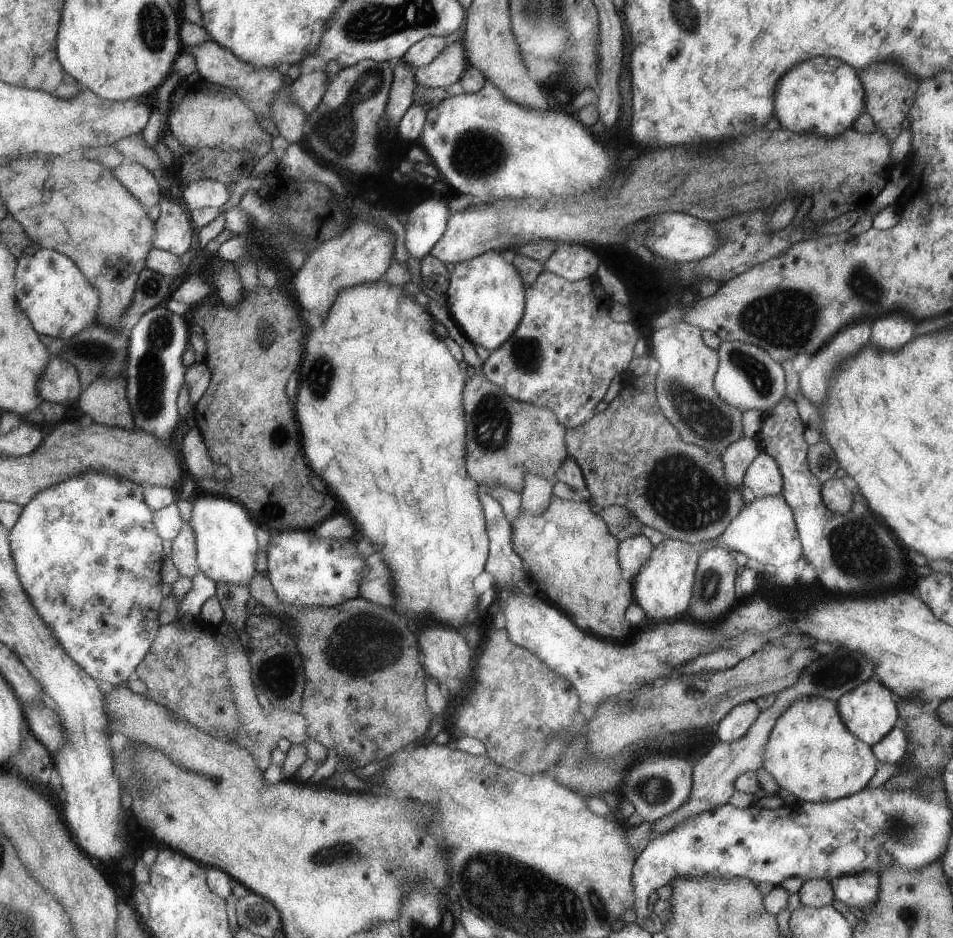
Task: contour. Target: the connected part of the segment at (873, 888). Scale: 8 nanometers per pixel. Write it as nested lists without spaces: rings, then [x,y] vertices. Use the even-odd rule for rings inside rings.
[[[870,871],[830,880],[834,896],[852,910],[872,908],[881,895],[880,883],[881,879],[877,873]]]

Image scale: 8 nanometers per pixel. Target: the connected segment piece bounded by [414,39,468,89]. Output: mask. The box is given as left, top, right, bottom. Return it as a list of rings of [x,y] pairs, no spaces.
[[[459,39],[450,44],[433,63],[417,69],[414,72],[415,82],[427,88],[444,89],[459,82],[467,66],[466,52]]]

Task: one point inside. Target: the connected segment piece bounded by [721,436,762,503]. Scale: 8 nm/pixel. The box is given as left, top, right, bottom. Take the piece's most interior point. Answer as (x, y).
(737, 458)

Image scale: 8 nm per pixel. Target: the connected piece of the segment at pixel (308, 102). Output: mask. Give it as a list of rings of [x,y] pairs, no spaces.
[[[310,72],[310,74],[300,74],[298,79],[290,82],[289,96],[291,100],[304,112],[306,117],[316,110],[325,97],[325,92],[329,88],[331,78],[326,72]]]

